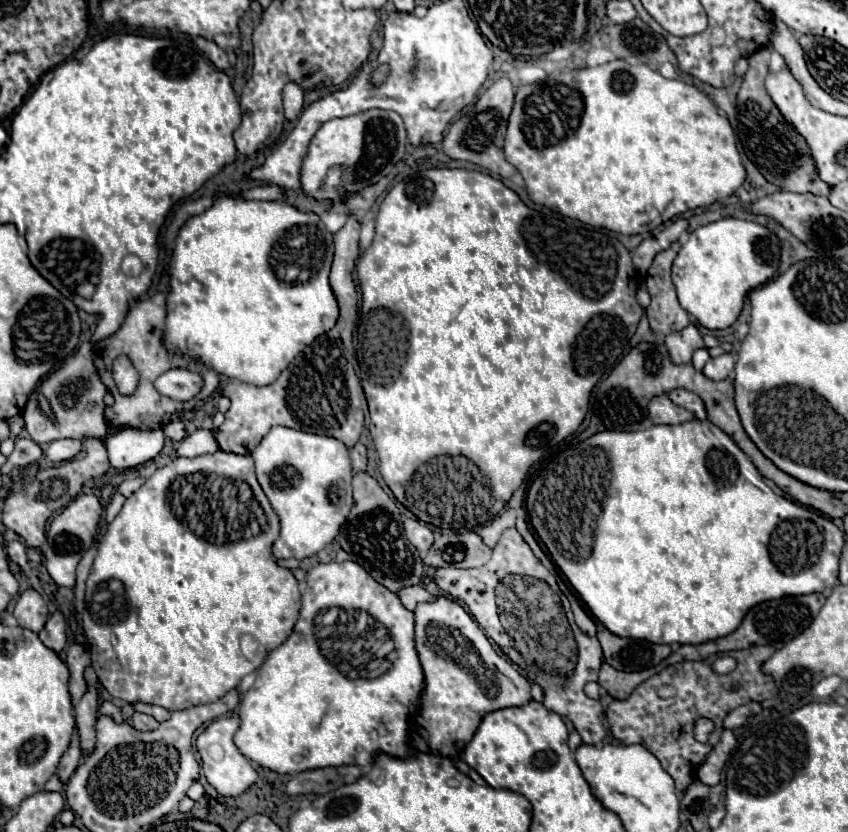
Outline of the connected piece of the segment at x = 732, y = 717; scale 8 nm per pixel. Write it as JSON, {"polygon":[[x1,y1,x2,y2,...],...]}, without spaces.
{"polygon":[[744,706,744,708,736,708,736,710,732,710,728,716,726,716,726,720,724,720,724,726,726,728,738,728,738,726,742,726,744,724,744,720,750,716,750,706]]}

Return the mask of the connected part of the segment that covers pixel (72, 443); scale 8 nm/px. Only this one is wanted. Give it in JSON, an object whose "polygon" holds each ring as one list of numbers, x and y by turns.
{"polygon":[[54,440,46,450,46,458,50,462,66,462,72,460,80,450,82,450,80,440]]}

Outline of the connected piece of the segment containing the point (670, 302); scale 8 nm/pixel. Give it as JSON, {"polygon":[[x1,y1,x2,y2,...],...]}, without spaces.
{"polygon":[[678,242,672,244,668,250,662,250,654,258,654,262,646,274,648,294,652,298,650,306,646,308,646,316,648,316,650,328,654,334,680,332,682,328,686,328,690,324,688,312,680,306,672,278,670,278,672,262,674,262,678,250,680,250]]}

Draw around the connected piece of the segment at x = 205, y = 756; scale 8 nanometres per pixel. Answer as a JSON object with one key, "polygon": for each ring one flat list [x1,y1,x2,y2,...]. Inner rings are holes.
{"polygon":[[222,716,222,718,216,718,214,722,210,722,208,728,202,734,198,734,198,738,196,738,196,750,202,758,204,776,206,776,208,784,212,788,216,788,218,794,222,794,222,796,238,796,248,786,252,786,258,778,258,772,250,766,246,756,242,756,240,750,236,748,236,744,232,742,232,738,238,730,238,724,240,724,238,718]]}

